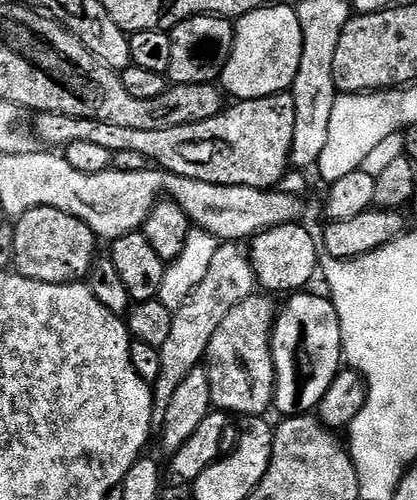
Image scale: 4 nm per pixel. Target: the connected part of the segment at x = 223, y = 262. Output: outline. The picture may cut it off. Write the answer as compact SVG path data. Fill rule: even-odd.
M233 242L220 244L213 261L209 264L205 280L197 284L197 288L189 296L189 300L185 300L183 307L174 311L175 319L169 332L169 340L165 340L165 344L159 347L161 376L153 383L156 407L167 406L174 390L181 385L187 374L206 359L213 332L221 328L221 320L225 320L225 316L229 316L229 312L233 312L237 304L256 293L257 283L251 268L251 259L239 249L240 247Z

